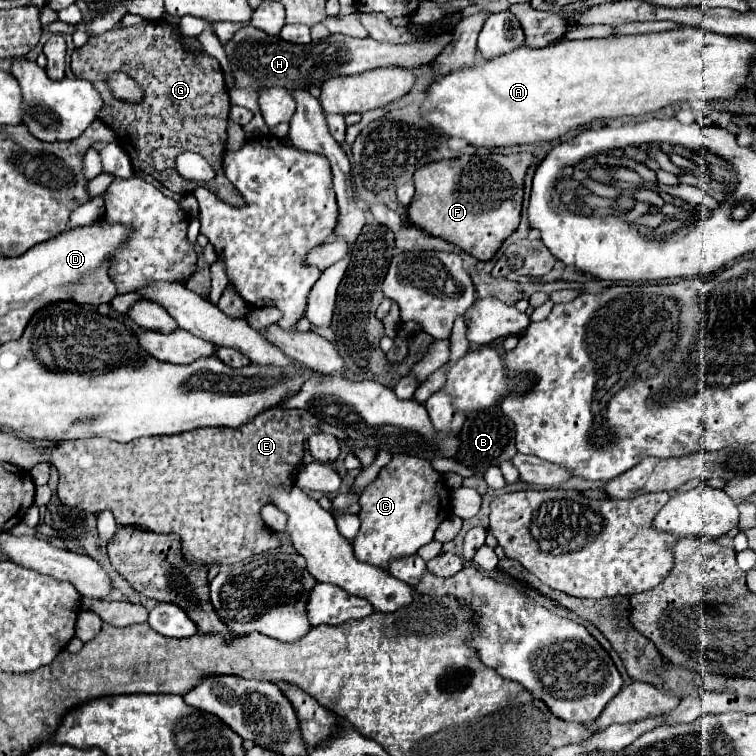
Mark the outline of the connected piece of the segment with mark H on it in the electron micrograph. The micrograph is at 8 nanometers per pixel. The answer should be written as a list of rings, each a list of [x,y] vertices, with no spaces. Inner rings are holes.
[[[243,24],[229,42],[225,42],[225,52],[231,64],[231,72],[235,76],[235,88],[229,90],[231,104],[245,106],[253,112],[253,120],[243,126],[245,138],[251,140],[255,136],[267,134],[265,120],[261,116],[257,98],[261,88],[281,86],[287,90],[307,90],[309,86],[323,86],[329,76],[349,76],[359,74],[363,70],[373,70],[379,66],[419,66],[431,62],[445,46],[451,42],[451,36],[439,36],[433,40],[419,40],[409,44],[381,44],[373,38],[351,38],[345,34],[331,34],[323,40],[311,42],[307,46],[285,42],[279,36],[271,36],[253,24]]]

